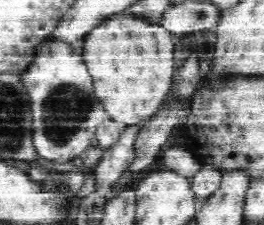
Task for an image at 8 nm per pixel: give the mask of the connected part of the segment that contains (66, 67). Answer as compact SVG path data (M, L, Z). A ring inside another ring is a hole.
M46 41L37 47L35 59L27 67L24 81L33 108L33 141L46 160L67 162L79 156L90 147L96 129L108 120L104 106L94 96L82 54L66 43Z

